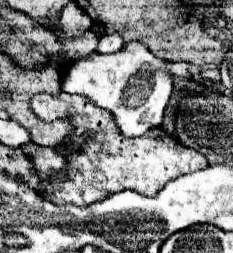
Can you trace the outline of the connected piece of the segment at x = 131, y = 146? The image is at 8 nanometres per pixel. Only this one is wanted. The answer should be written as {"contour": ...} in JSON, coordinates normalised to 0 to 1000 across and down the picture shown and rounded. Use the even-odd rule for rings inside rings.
{"contour":[[[258,364],[249,379],[155,387],[155,403],[275,419],[275,458],[300,451],[309,482],[309,538],[275,577],[180,585],[146,561],[103,569],[103,593],[146,632],[163,688],[215,696],[215,680],[283,672],[283,704],[249,735],[206,735],[189,759],[189,783],[232,806],[318,806],[369,822],[524,751],[575,751],[609,775],[670,775],[730,711],[781,688],[876,672],[893,656],[884,617],[841,601],[833,585],[781,577],[687,498],[644,506],[644,522],[592,545],[524,538],[524,522],[506,522],[489,458],[472,458],[472,443],[455,443],[446,427],[421,427],[395,395],[369,395],[369,379]]]}

